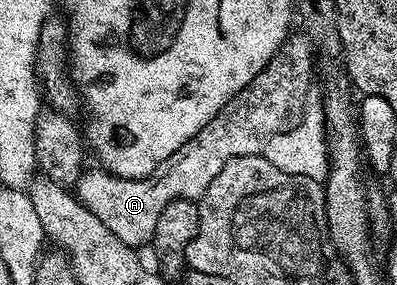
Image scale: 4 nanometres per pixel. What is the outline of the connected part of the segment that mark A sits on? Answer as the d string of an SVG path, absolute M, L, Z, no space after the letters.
M301 32L292 33L281 44L273 60L269 60L269 64L265 64L265 68L261 68L261 72L253 76L251 83L241 92L237 92L237 96L233 96L233 100L229 100L229 104L225 104L225 108L221 108L221 112L217 112L217 116L213 116L213 120L209 120L209 124L205 124L205 128L201 128L201 132L197 132L197 136L189 140L189 144L173 152L173 156L169 156L169 160L165 160L165 164L156 168L149 177L122 178L102 168L87 168L79 175L73 193L85 208L89 208L89 212L97 216L97 220L101 220L101 224L105 224L105 228L109 228L109 232L113 232L113 236L117 236L117 240L132 248L140 248L139 246L145 245L146 242L148 245L155 237L157 219L161 217L161 212L165 212L169 203L178 198L199 199L205 188L213 184L213 176L217 176L217 172L221 172L221 168L225 168L229 160L237 156L260 153L273 135L282 134L289 124L300 117L311 90L311 78L313 82L311 42Z

